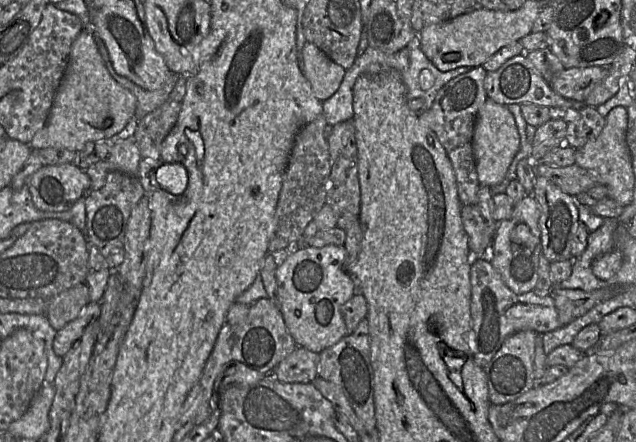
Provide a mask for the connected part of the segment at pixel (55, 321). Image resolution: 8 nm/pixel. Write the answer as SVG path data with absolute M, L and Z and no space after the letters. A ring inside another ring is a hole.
M83 282L46 300L46 315L51 326L59 331L78 317L90 302L88 285Z

